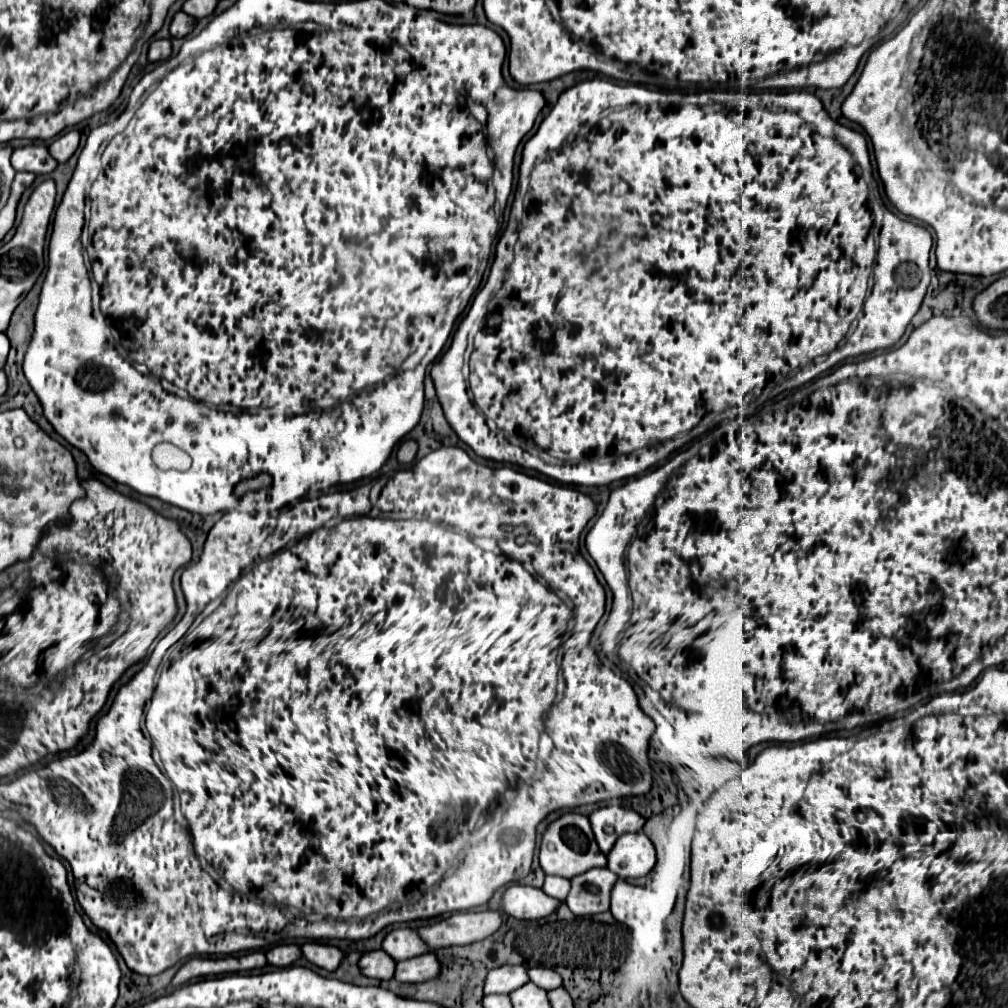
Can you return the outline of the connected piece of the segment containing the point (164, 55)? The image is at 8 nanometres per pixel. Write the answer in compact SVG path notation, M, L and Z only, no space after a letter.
M160 39L160 41L154 41L150 45L150 51L148 51L148 59L154 63L154 61L166 61L172 53L172 43L168 39Z

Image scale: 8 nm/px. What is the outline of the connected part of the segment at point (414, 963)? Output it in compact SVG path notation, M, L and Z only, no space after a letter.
M434 953L412 957L396 965L394 979L400 983L422 983L440 975L440 961Z

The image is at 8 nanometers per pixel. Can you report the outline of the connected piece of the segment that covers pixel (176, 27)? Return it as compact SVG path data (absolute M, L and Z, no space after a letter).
M180 11L174 15L174 19L170 23L170 33L172 33L172 37L186 37L188 33L192 33L194 27L196 27L196 19L186 15L184 11Z

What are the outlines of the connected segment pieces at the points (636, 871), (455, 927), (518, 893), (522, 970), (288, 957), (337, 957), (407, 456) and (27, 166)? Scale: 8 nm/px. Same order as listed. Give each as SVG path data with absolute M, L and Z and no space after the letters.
M642 831L618 837L616 845L608 853L608 869L614 871L620 879L644 877L652 871L654 863L654 845Z
M498 911L457 912L430 927L418 929L418 933L434 951L438 947L476 943L496 933L500 925L502 913Z
M512 885L502 899L504 913L516 919L542 919L552 915L560 905L562 901L548 897L542 889L526 885Z
M502 965L492 969L486 977L484 993L512 993L514 989L526 985L530 981L528 969L524 965Z
M290 943L290 945L276 945L272 947L266 957L268 957L268 963L274 965L274 967L290 967L296 959L300 959L300 947Z
M306 943L302 945L302 953L304 957L314 963L316 967L322 967L326 971L334 971L338 969L338 965L344 959L344 953L334 947L334 945L320 945L320 943Z
M408 439L404 441L400 447L398 447L398 461L400 463L412 463L414 457L416 457L416 451L418 451L418 443Z
M28 145L22 149L14 149L12 167L16 171L30 171L34 175L48 175L56 169L56 159L42 145Z

